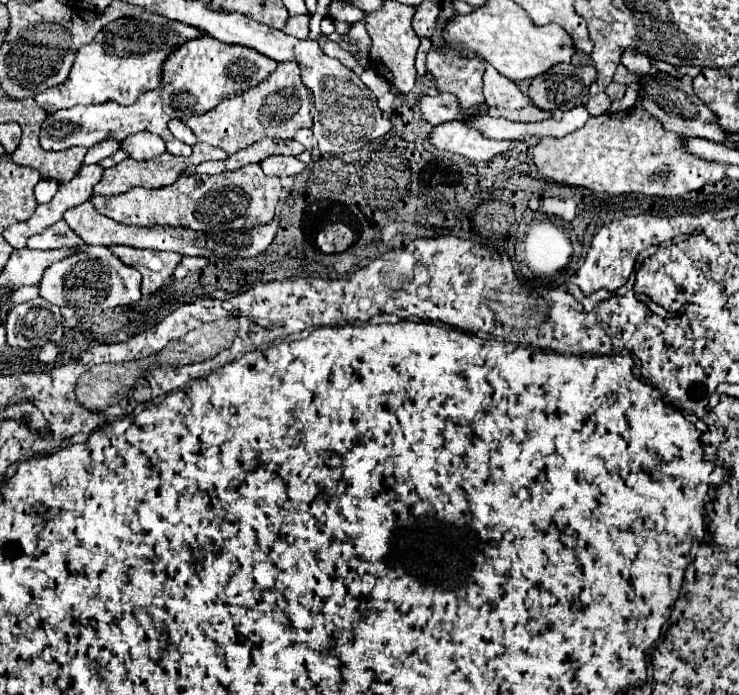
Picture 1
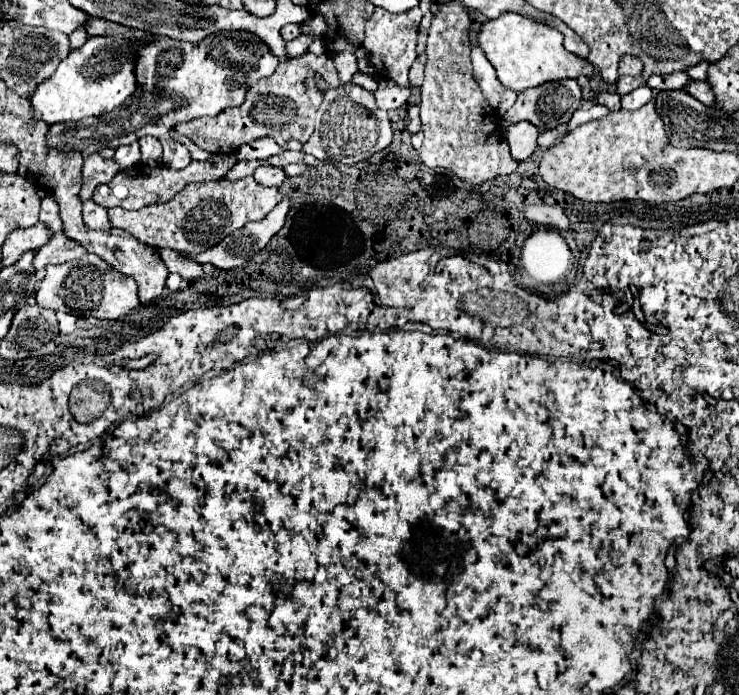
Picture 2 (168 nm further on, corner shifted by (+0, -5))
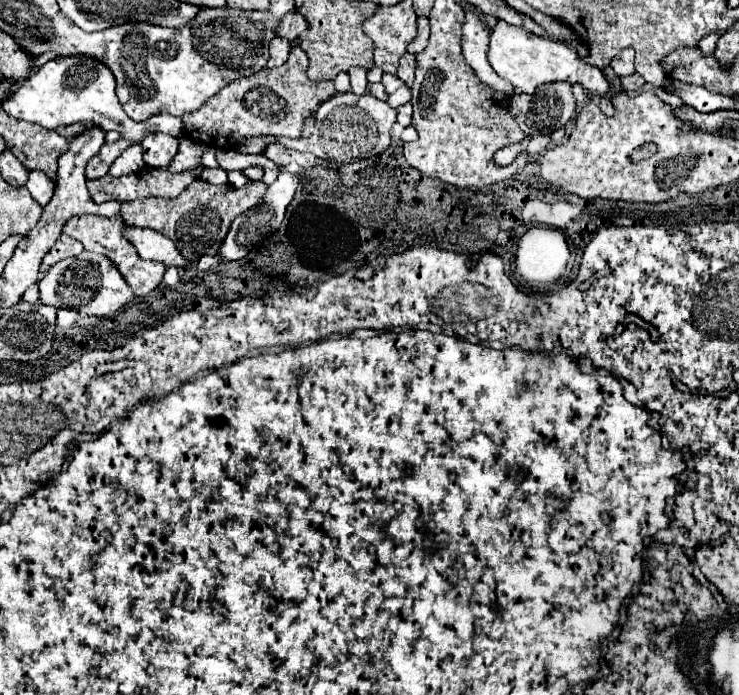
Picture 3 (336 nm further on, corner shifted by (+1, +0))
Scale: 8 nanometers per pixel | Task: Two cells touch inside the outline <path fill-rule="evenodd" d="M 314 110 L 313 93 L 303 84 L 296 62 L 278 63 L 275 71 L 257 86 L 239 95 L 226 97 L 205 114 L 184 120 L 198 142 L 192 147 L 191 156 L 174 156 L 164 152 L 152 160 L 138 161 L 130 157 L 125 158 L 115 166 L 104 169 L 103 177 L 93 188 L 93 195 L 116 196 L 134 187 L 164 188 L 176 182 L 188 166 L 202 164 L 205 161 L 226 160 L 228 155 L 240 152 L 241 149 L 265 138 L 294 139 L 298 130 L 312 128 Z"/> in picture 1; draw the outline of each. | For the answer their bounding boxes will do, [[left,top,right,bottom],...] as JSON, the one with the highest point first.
[[184,61,314,155],[93,143,227,196]]

